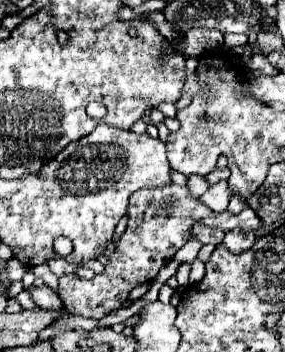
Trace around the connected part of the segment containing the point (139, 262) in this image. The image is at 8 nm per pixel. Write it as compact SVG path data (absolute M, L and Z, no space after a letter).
M164 185L164 187L144 187L130 195L130 207L128 207L128 227L122 235L122 241L116 247L116 253L110 257L104 273L96 275L94 279L86 281L78 275L64 275L58 283L58 293L70 313L78 313L82 317L94 317L102 319L116 309L122 307L122 303L128 299L128 293L142 285L152 281L160 267L166 265L168 259L174 257L174 253L186 243L188 239L188 227L192 223L204 221L208 227L220 227L224 231L240 227L242 231L258 229L262 223L256 217L256 213L246 205L238 215L232 215L230 211L214 213L208 205L204 205L198 197L190 195L188 187L180 185Z

